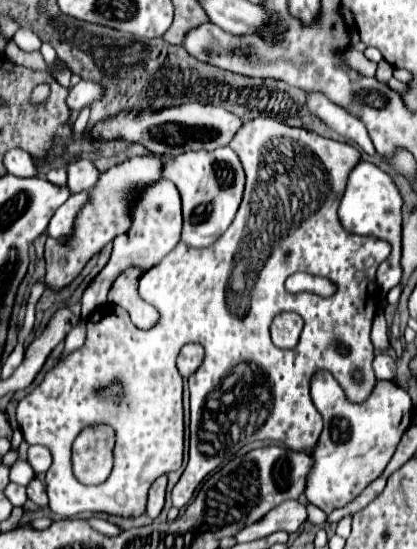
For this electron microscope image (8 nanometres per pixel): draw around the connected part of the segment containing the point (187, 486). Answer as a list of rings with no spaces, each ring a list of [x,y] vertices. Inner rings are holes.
[[[270,117],[244,121],[230,141],[230,147],[240,157],[246,171],[246,191],[234,223],[210,247],[196,249],[186,247],[186,243],[178,243],[170,255],[148,269],[140,279],[138,293],[146,303],[160,309],[160,321],[151,329],[140,331],[132,325],[122,307],[114,307],[110,303],[98,307],[98,311],[86,319],[86,341],[82,349],[58,361],[58,365],[46,373],[42,385],[18,403],[16,419],[24,439],[30,445],[44,445],[52,453],[54,463],[46,473],[46,491],[50,497],[50,509],[62,519],[70,519],[86,511],[118,517],[140,517],[145,513],[152,483],[160,475],[180,469],[184,455],[182,375],[176,367],[178,355],[171,353],[179,353],[186,343],[202,343],[206,349],[206,359],[200,369],[190,375],[190,461],[171,497],[176,509],[186,507],[200,481],[224,461],[232,459],[248,443],[276,439],[292,451],[310,453],[322,433],[322,417],[310,399],[310,377],[316,371],[328,369],[340,383],[350,403],[362,403],[370,397],[370,391],[374,391],[376,377],[372,369],[374,347],[370,341],[370,327],[378,311],[376,269],[390,255],[392,247],[388,241],[344,231],[336,215],[348,175],[360,161],[360,151],[348,143],[326,139]],[[296,271],[330,279],[336,285],[336,293],[324,299],[314,293],[290,295],[284,289],[284,281]],[[358,271],[364,273],[362,279],[356,277]],[[282,311],[294,311],[304,319],[304,331],[294,349],[278,349],[270,341],[268,327]],[[338,347],[344,347],[348,353],[338,353]],[[356,369],[368,375],[368,385],[358,385],[352,379]],[[114,381],[120,381],[122,385],[120,397],[108,399],[100,395],[102,383],[108,387]],[[144,395],[148,395],[152,403],[146,403]],[[92,423],[108,423],[116,431],[116,465],[110,479],[100,487],[86,487],[72,475],[72,443],[76,435]]]

